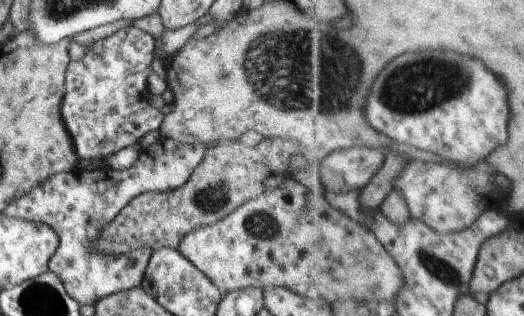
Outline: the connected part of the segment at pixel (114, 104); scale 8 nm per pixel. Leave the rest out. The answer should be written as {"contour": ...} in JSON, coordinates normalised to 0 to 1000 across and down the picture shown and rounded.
{"contour":[[[237,85],[223,104],[160,146],[158,180],[135,190],[124,234],[124,294],[116,329],[116,364],[130,415],[143,491],[153,506],[195,506],[218,484],[252,462],[286,415],[307,402],[313,364],[288,332],[288,288],[282,241],[296,168],[296,123],[290,111],[260,92]]]}

